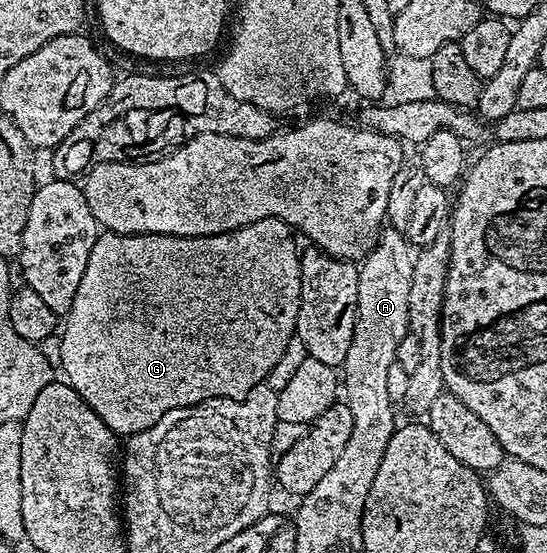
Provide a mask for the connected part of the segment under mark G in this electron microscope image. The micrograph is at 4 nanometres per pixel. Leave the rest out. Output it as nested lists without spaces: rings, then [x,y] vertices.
[[[261,219],[235,231],[200,237],[99,234],[96,245],[92,245],[80,289],[76,289],[72,309],[64,316],[60,327],[62,344],[58,347],[58,359],[62,362],[61,374],[62,371],[66,374],[63,375],[65,382],[80,393],[92,413],[96,413],[96,417],[100,417],[100,421],[104,421],[104,425],[119,437],[129,437],[156,425],[156,421],[160,421],[164,413],[172,413],[172,409],[194,407],[205,399],[243,399],[249,391],[265,384],[268,373],[272,373],[276,361],[280,361],[284,349],[288,349],[288,341],[295,338],[298,330],[302,256],[294,235],[295,232],[283,219]]]

